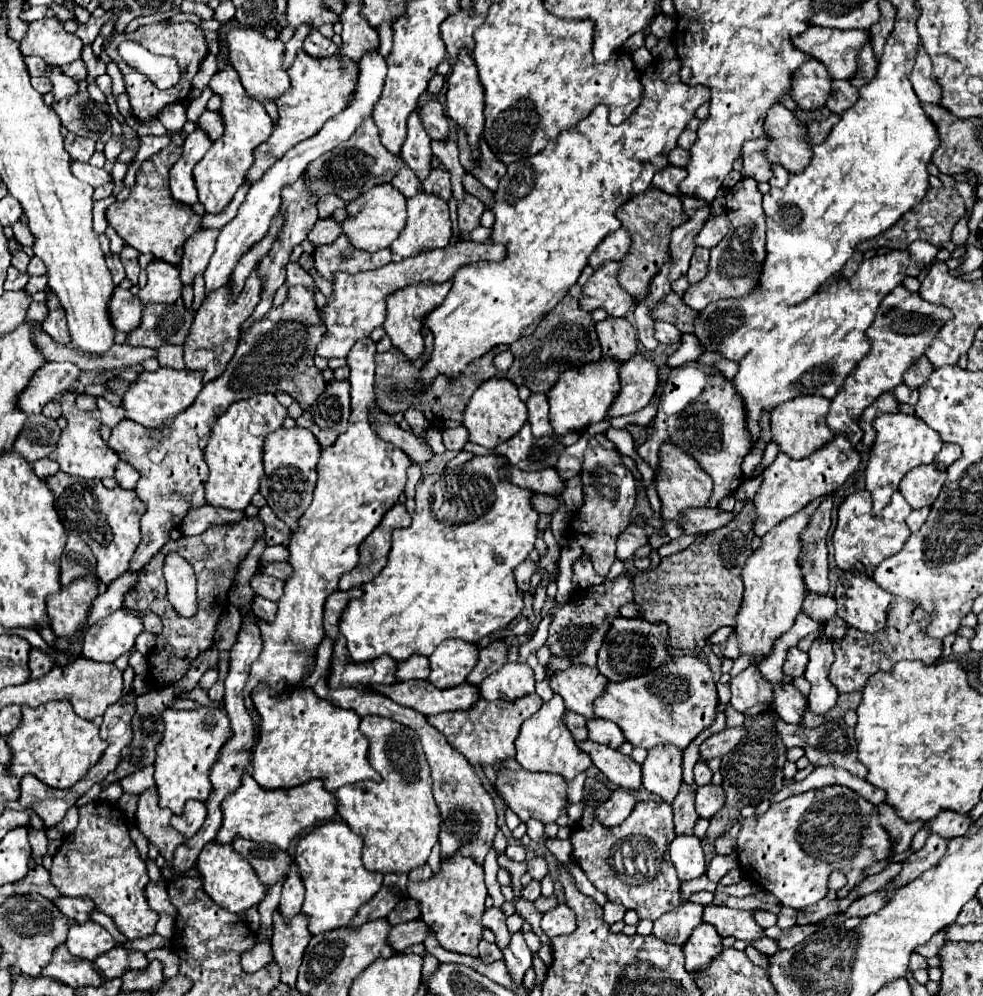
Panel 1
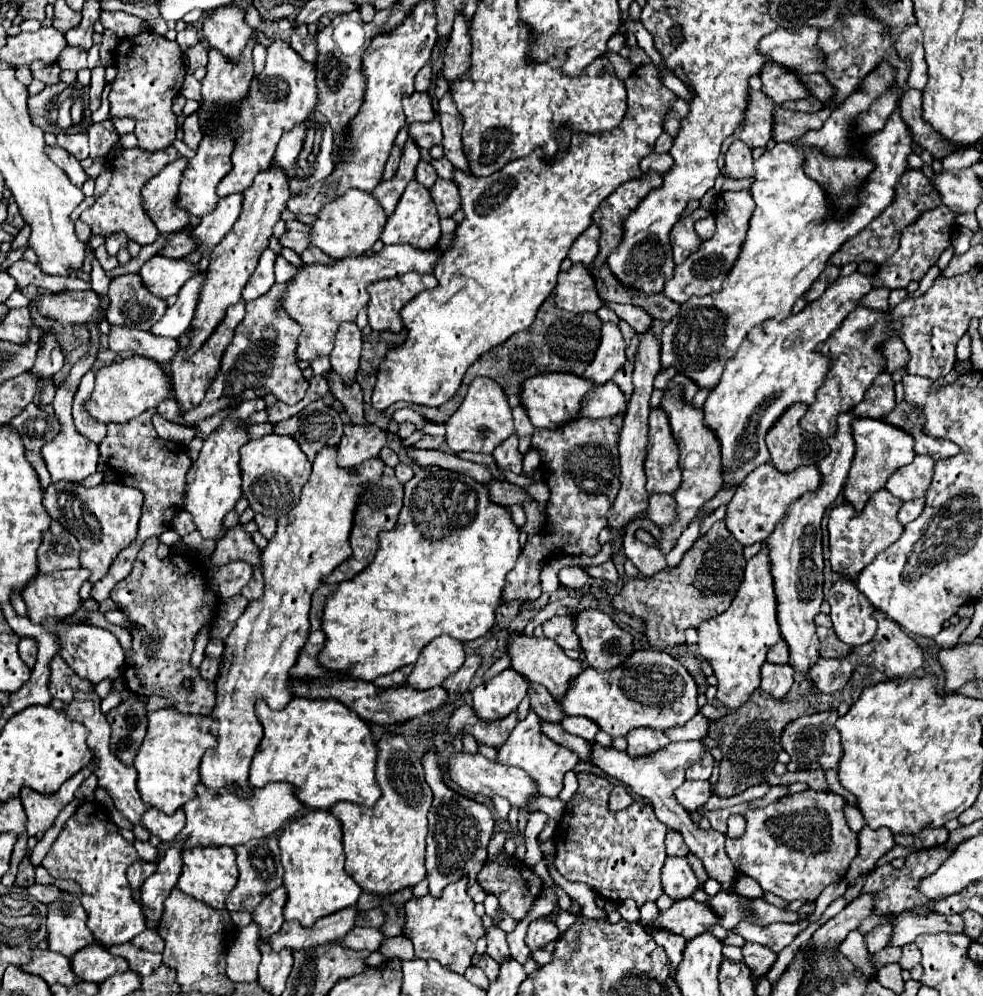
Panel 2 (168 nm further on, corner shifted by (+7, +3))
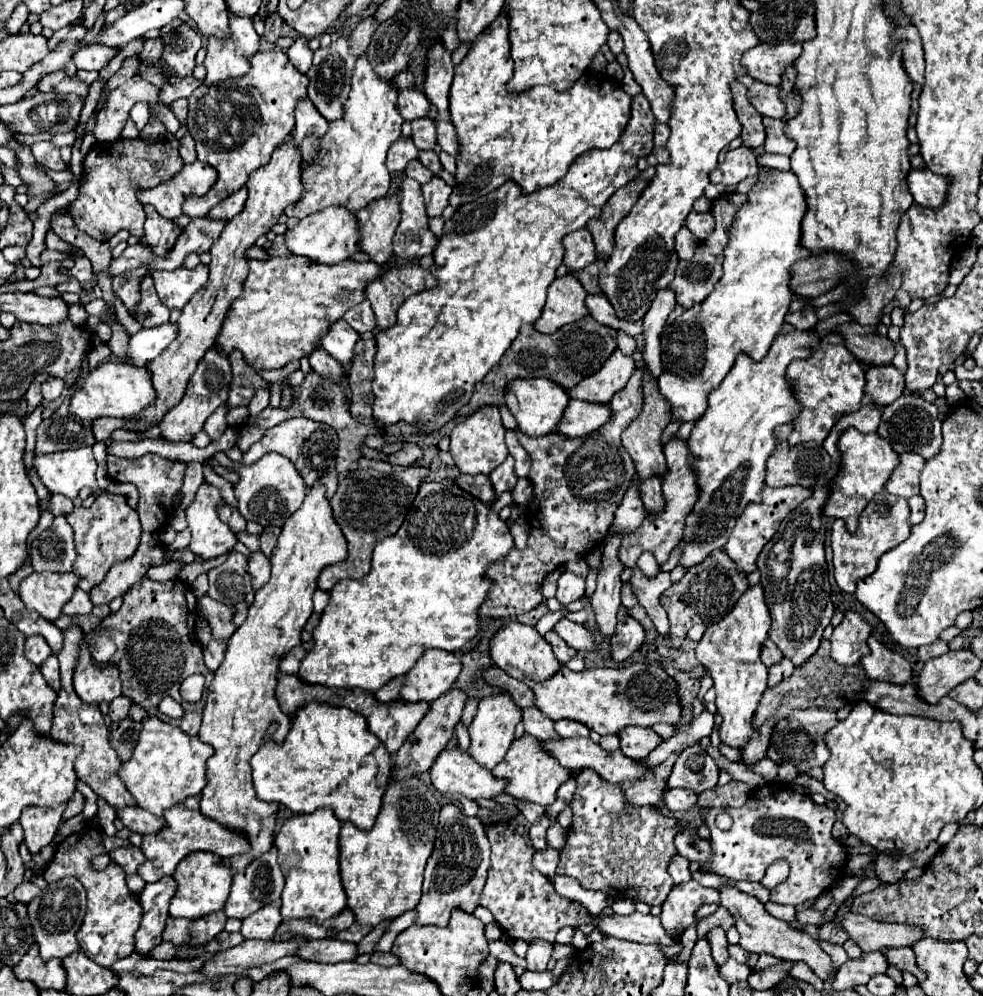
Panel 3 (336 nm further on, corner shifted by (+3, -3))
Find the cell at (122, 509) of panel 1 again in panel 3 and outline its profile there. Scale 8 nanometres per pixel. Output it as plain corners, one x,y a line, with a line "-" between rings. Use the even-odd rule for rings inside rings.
100,493
92,507
74,507
74,511
66,515
66,519
74,529
74,541
78,551
74,573
80,577
78,587
84,591
90,591
98,583
102,583
108,569
114,563
132,557
136,547
140,545
142,527
140,527
138,511
128,505
128,499
124,495

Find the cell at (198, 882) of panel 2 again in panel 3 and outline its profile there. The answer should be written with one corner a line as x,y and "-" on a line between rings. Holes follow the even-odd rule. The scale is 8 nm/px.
196,851
184,857
176,871
174,879
178,883
178,891
170,901
170,915
172,917
186,917
186,919
200,919
212,911
222,911
232,885
232,871
224,867
224,859
212,855
208,851

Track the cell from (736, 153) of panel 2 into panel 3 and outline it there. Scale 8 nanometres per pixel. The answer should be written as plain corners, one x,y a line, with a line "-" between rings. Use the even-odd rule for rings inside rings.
738,147
738,149
732,149
726,153
724,163
720,163
710,173
710,181
730,187
756,173
758,173
758,163
756,163
754,151
748,147

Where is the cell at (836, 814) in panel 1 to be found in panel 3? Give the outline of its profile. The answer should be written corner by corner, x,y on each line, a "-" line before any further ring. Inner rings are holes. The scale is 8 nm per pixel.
766,785
756,789
748,803
738,809
700,809
700,817
710,827
712,835
712,861
702,867
702,871
712,871
728,879
762,881
766,869
788,855
790,875
784,883
776,885
770,893
770,901
782,905
800,905
804,901
816,899
820,893
830,891
836,883
846,877
848,851
832,837
832,825
836,815
826,805
812,803
810,795
790,793
782,785
-
728,811
734,819
730,831
720,831
714,825
714,815

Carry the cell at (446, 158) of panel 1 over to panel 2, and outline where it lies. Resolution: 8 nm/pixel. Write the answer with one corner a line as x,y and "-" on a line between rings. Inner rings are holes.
434,115
434,119
426,121
426,123
412,123
410,137
420,149
430,149
432,145
440,145
442,129
440,129
438,115

